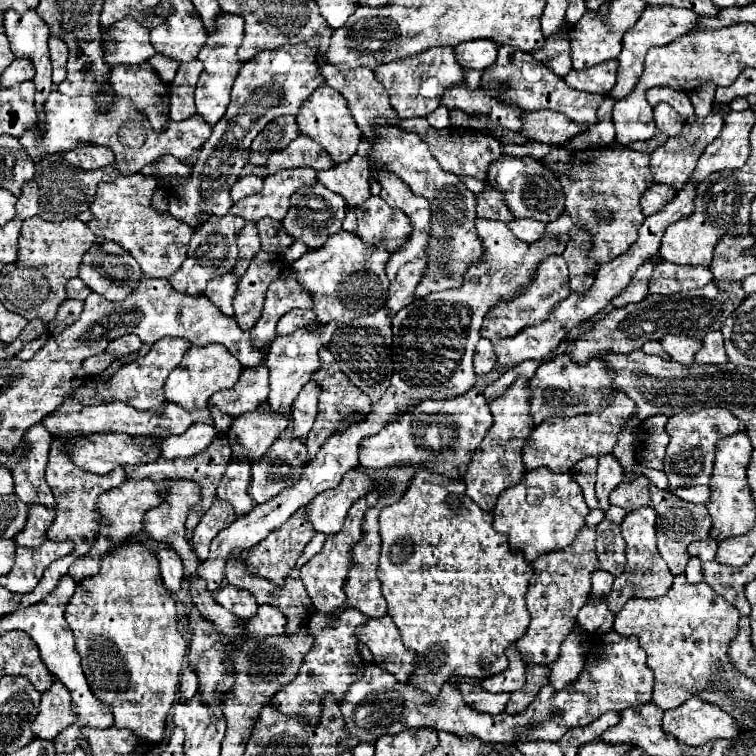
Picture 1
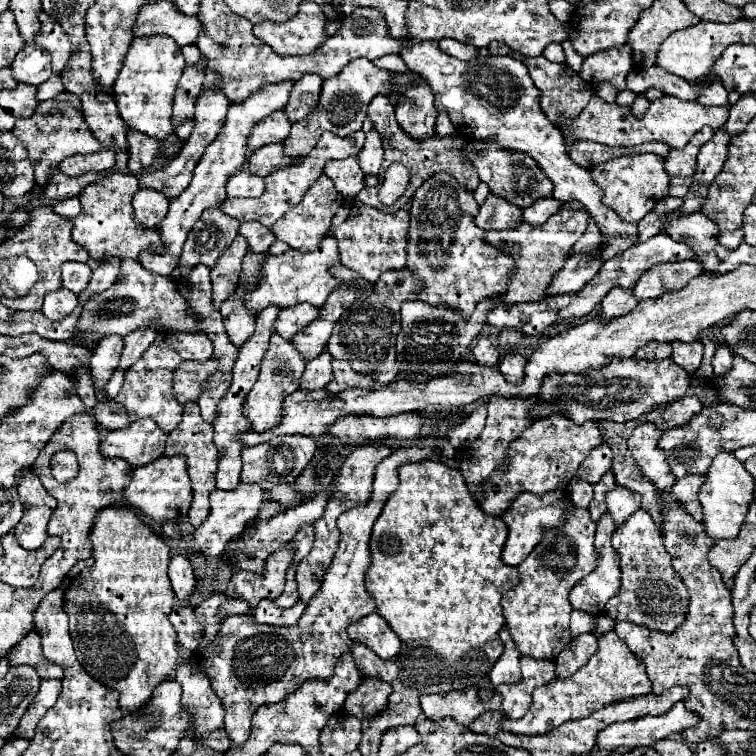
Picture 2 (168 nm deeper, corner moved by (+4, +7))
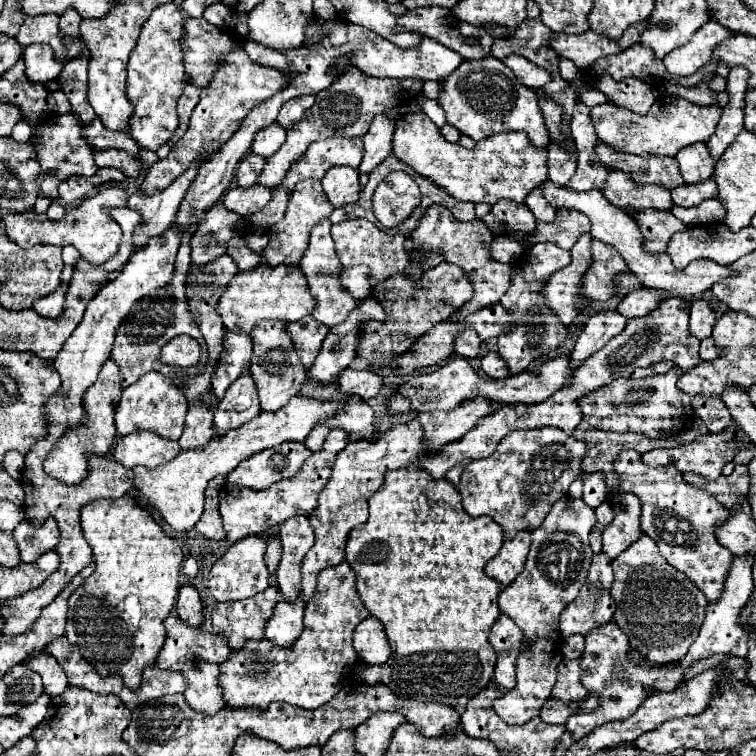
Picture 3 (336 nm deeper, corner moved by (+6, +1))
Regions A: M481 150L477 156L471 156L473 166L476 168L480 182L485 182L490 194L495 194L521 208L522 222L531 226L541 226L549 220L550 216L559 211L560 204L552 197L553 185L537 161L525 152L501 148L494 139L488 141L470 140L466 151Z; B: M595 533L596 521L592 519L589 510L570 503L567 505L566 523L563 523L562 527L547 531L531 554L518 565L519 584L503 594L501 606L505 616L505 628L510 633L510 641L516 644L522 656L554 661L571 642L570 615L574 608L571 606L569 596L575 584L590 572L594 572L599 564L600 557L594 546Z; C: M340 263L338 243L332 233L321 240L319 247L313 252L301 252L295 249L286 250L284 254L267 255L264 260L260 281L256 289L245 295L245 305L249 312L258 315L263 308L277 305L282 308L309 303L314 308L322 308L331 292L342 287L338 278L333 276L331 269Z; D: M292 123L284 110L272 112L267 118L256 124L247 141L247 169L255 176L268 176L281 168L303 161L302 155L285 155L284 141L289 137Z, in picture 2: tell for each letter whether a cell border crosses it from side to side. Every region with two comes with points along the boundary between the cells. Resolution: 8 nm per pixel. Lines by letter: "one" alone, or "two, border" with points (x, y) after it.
A: two, border (551, 197), (537, 199), (529, 207), (524, 207), (521, 210)
B: one
C: one
D: two, border (283, 142), (267, 143), (249, 152)

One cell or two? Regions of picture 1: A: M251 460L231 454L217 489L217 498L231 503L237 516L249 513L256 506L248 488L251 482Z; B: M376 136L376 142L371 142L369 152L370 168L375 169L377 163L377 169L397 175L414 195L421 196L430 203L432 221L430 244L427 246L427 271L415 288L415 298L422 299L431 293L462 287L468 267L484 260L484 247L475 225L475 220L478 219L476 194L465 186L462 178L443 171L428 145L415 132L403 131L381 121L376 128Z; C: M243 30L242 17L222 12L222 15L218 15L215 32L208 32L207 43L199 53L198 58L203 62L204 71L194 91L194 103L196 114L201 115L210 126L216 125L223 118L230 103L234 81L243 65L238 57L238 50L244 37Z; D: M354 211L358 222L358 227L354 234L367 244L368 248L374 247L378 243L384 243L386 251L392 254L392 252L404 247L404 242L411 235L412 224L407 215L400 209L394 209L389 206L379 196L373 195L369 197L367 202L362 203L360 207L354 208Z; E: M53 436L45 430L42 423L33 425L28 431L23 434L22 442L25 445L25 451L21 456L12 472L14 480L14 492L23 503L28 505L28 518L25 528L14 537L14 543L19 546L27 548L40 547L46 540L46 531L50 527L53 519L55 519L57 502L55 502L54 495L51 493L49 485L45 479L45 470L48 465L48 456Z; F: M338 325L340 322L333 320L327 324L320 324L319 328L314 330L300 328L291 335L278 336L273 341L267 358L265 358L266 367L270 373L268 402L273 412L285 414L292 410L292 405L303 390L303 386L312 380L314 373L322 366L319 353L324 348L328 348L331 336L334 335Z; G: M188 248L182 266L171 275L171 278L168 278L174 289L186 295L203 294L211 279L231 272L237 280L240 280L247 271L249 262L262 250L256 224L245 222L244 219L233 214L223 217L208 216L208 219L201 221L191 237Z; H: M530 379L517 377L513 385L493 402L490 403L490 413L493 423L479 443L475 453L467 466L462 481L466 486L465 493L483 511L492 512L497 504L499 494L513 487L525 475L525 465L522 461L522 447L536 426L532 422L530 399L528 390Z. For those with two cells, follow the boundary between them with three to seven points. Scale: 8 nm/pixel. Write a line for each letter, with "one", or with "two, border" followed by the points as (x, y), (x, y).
A: one
B: one
C: one
D: one
E: two, border (28, 506), (38, 503), (55, 510)
F: one
G: two, border (245, 222), (236, 238), (238, 251), (233, 271)
H: one

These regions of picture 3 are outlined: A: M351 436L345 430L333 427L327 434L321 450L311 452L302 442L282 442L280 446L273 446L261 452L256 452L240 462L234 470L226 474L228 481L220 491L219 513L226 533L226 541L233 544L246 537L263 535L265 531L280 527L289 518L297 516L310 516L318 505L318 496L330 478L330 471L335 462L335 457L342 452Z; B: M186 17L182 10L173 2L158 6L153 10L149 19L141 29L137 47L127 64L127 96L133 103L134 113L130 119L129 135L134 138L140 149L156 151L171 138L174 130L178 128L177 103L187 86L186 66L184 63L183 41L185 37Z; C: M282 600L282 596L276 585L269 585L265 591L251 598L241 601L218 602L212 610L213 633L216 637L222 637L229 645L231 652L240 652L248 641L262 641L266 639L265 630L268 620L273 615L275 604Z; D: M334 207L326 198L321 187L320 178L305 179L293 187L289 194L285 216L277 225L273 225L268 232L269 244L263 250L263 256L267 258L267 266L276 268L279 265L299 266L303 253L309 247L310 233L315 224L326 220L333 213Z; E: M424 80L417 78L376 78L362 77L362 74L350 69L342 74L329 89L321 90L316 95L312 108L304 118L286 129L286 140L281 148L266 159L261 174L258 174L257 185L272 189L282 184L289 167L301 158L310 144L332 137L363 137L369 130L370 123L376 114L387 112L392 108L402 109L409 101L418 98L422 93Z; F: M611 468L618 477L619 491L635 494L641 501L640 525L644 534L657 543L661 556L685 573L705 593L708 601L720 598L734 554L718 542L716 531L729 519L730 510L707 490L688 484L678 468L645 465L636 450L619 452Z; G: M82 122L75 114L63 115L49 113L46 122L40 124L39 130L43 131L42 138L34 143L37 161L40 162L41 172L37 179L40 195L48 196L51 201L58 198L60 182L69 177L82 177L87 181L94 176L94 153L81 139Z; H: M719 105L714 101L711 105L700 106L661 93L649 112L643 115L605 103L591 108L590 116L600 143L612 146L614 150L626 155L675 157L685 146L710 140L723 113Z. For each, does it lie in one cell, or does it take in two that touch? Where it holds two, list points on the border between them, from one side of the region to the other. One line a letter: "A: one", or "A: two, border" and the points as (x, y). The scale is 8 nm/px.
A: two, border (311, 452), (292, 477), (280, 479), (267, 487), (253, 489), (227, 482)
B: one
C: one
D: one
E: one
F: one
G: one
H: one

